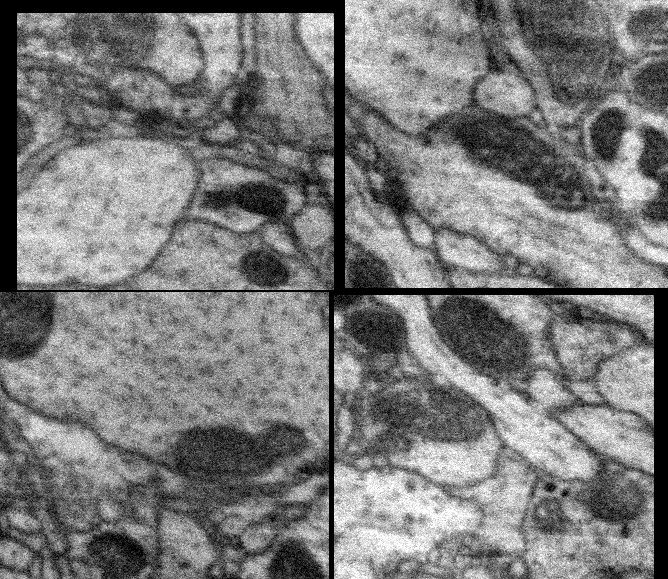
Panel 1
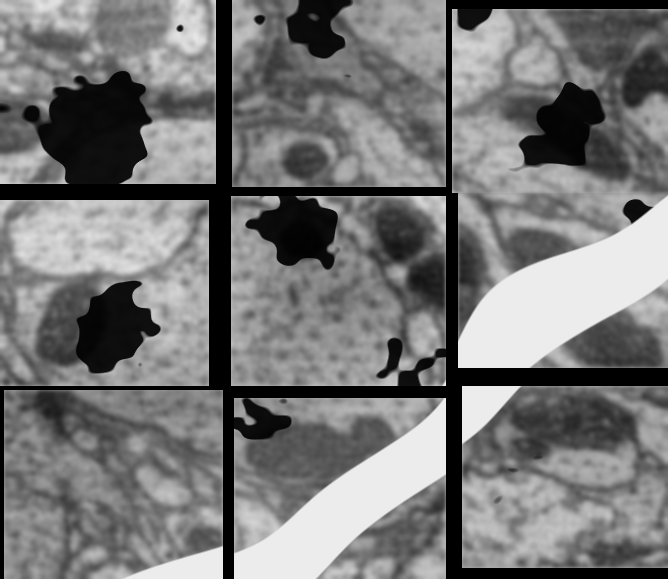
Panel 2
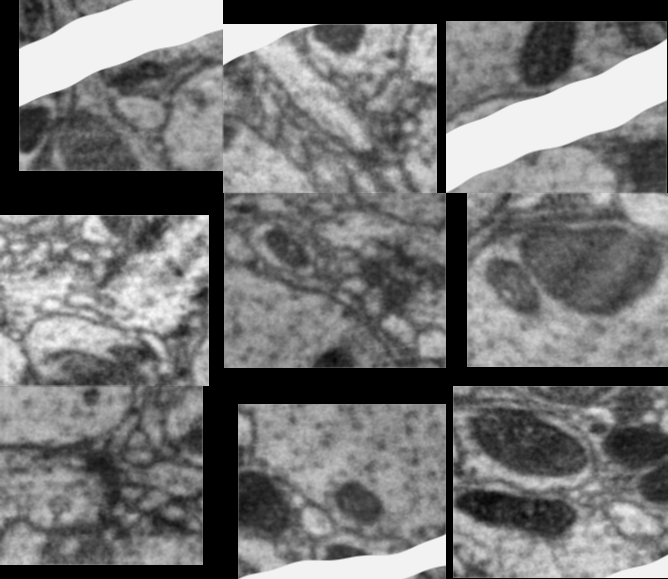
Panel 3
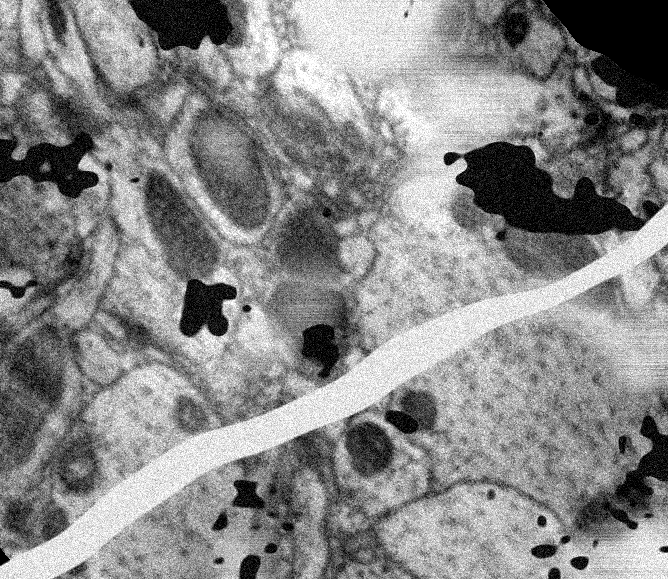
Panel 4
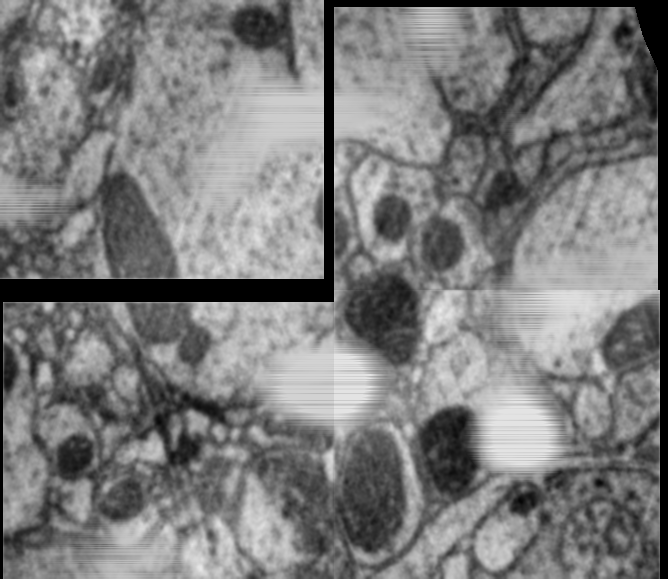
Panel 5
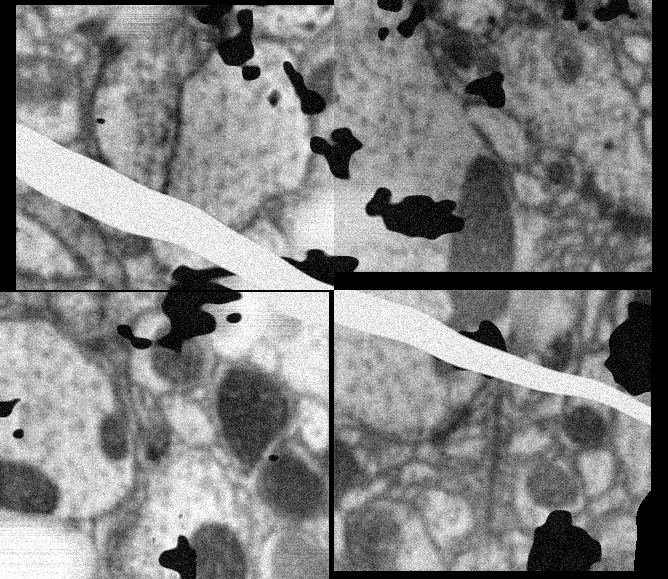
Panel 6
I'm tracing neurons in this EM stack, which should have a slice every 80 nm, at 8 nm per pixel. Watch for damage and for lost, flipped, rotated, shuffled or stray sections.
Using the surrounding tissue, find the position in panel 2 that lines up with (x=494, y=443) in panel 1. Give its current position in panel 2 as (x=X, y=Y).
(x=624, y=447)

